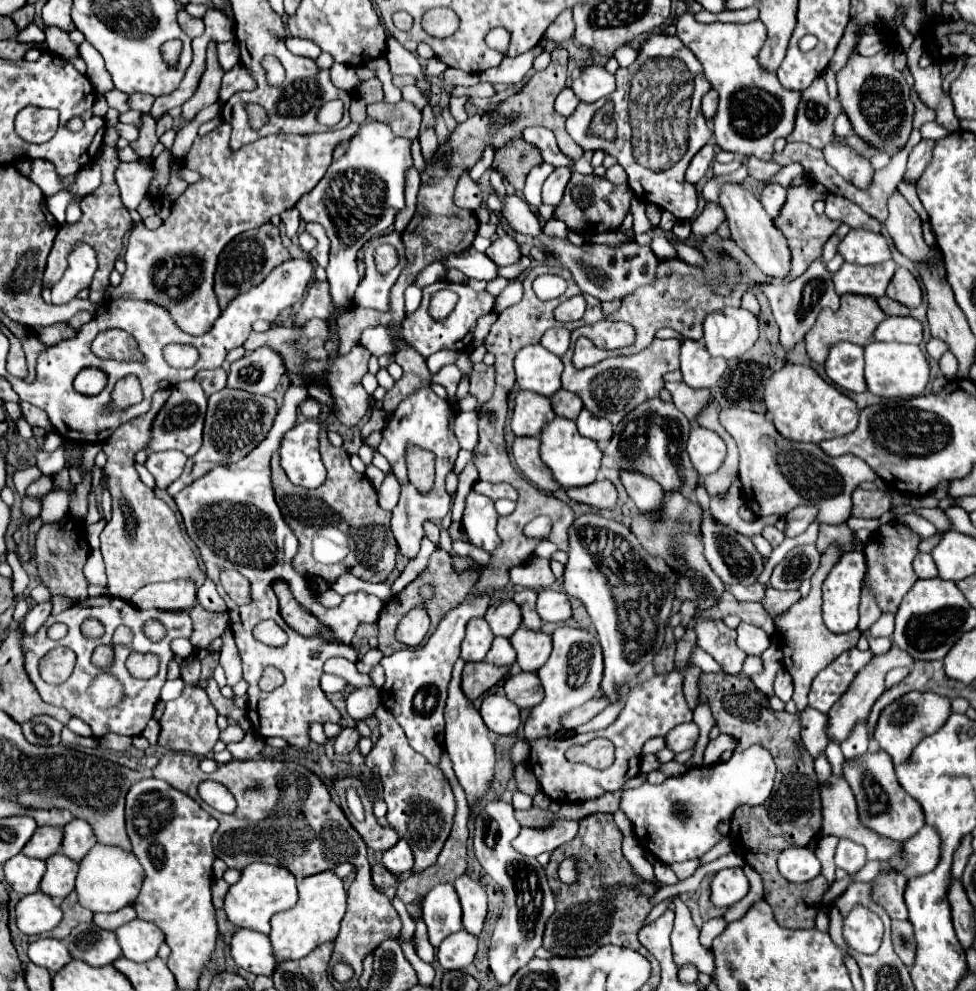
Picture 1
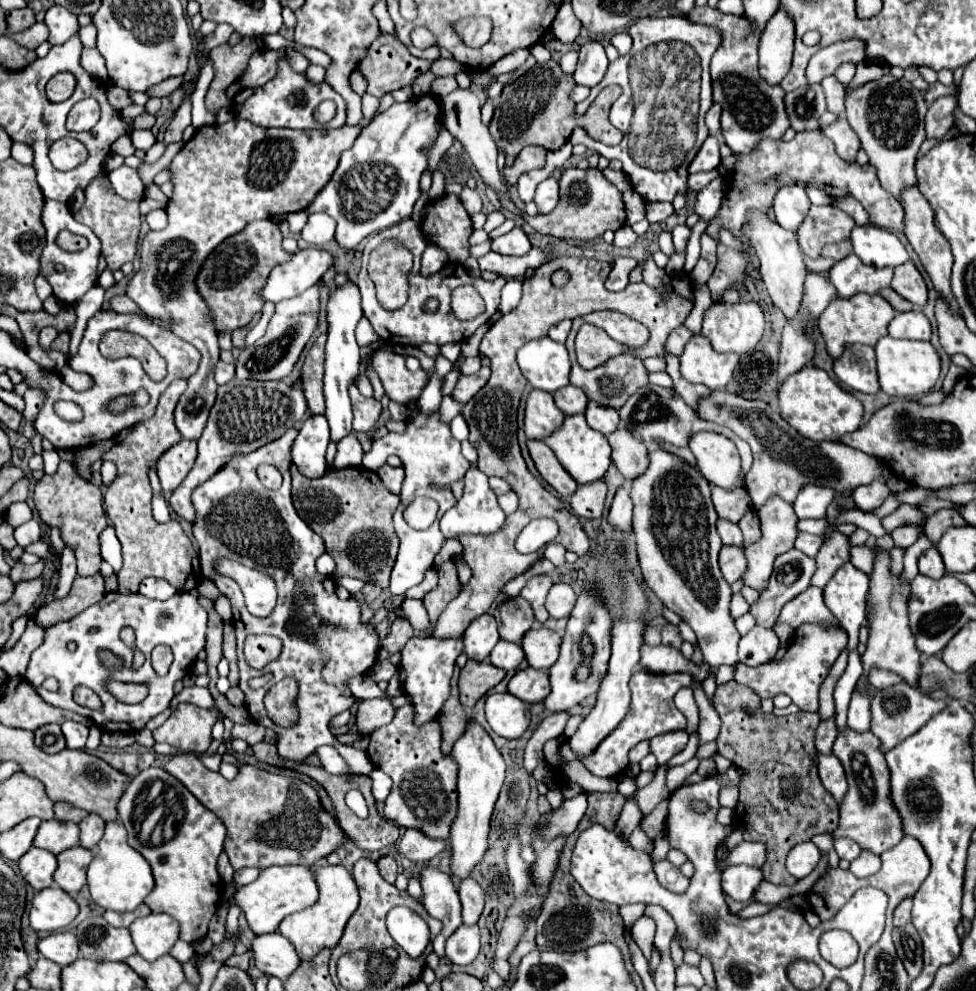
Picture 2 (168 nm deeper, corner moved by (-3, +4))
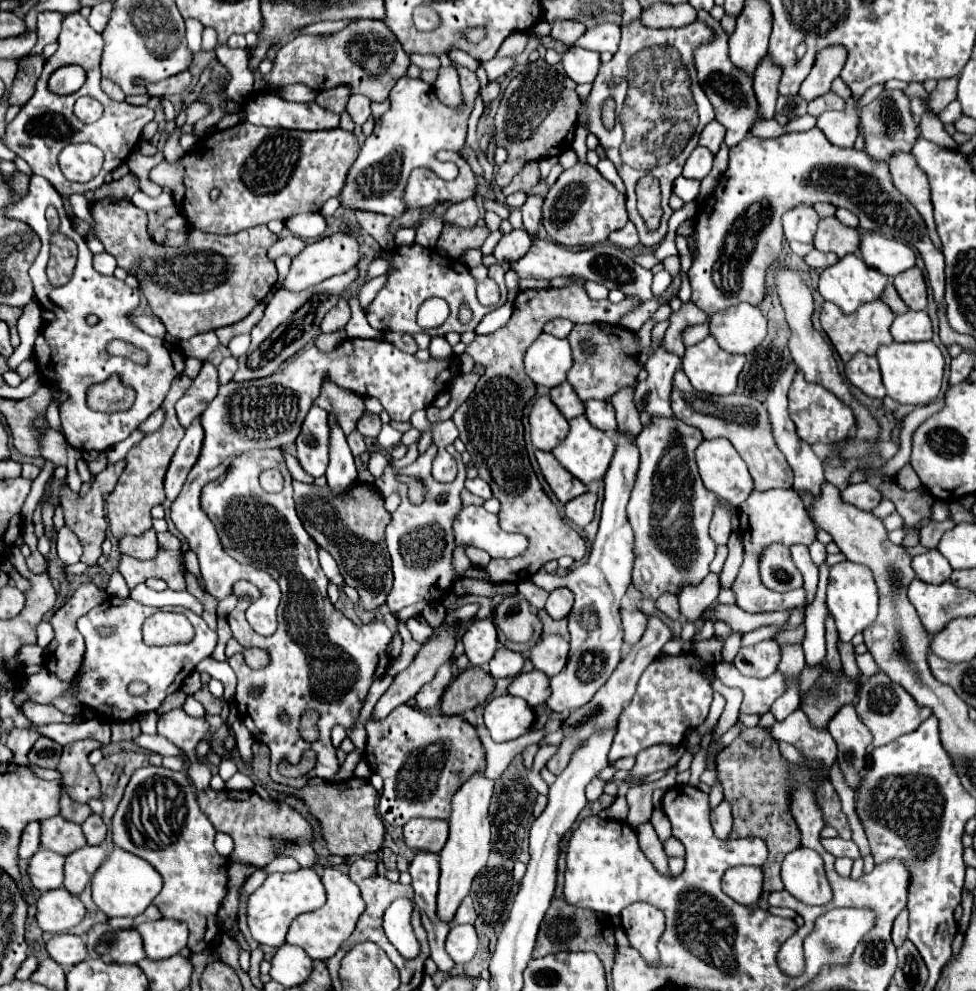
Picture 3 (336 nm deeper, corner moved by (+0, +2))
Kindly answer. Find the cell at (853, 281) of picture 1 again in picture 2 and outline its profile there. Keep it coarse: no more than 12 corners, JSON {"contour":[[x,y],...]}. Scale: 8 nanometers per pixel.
{"contour":[[857,255],[835,263],[829,281],[837,295],[875,295],[889,287],[891,267],[865,265]]}

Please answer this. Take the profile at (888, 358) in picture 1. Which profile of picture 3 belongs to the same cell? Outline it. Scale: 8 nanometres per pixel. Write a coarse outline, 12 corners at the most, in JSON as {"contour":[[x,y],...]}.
{"contour":[[932,343],[878,347],[886,395],[932,403],[944,357]]}

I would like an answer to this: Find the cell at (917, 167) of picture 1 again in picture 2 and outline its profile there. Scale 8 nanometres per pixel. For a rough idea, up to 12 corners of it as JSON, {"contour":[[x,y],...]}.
{"contour":[[953,95],[935,99],[925,117],[927,137],[941,139],[953,127]]}

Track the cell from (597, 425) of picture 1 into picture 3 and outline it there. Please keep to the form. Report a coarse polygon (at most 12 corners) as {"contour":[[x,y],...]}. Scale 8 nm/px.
{"contour":[[586,401],[586,419],[614,435],[616,419],[610,401]]}

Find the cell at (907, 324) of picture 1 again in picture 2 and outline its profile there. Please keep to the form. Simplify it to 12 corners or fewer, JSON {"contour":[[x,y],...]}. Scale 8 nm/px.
{"contour":[[921,311],[897,313],[889,323],[895,339],[931,339]]}

